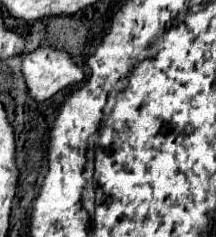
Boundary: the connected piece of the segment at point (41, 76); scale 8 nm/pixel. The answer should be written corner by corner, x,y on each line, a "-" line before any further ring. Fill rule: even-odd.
37,48
23,60
23,76
29,96
43,102
59,90
81,82
85,74
65,50

